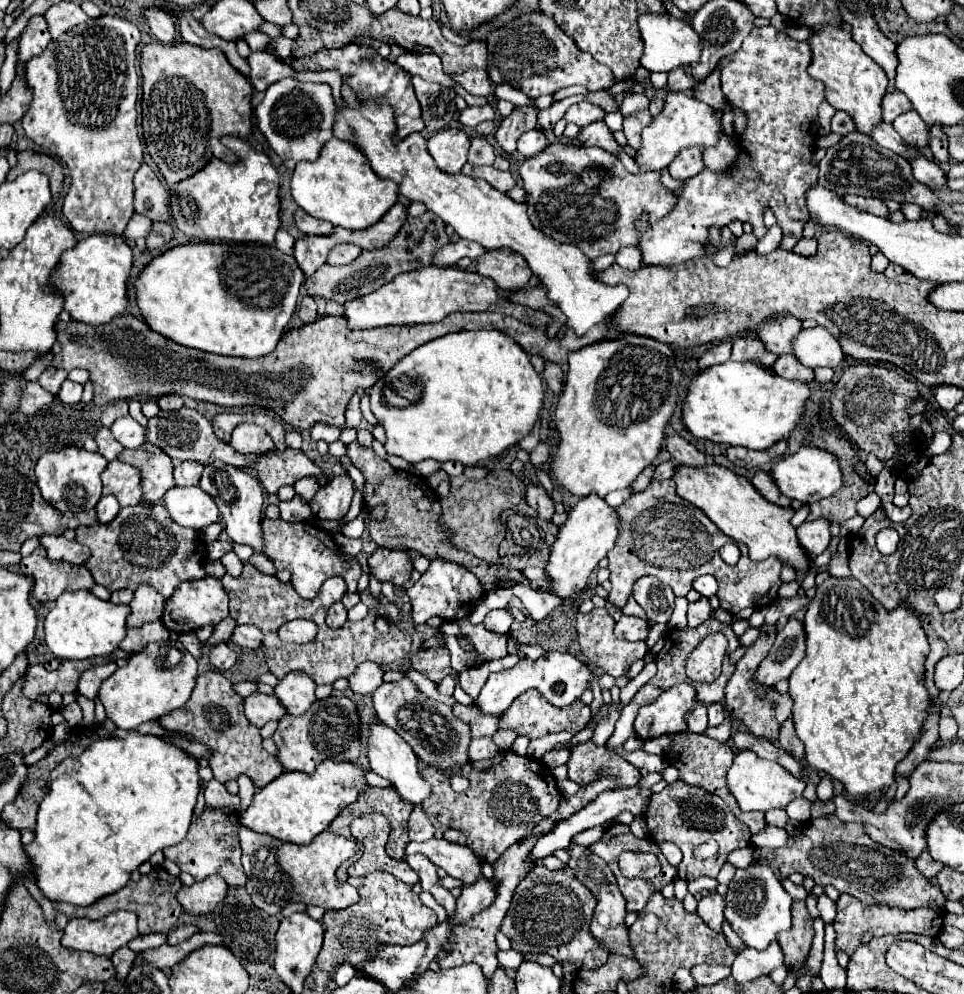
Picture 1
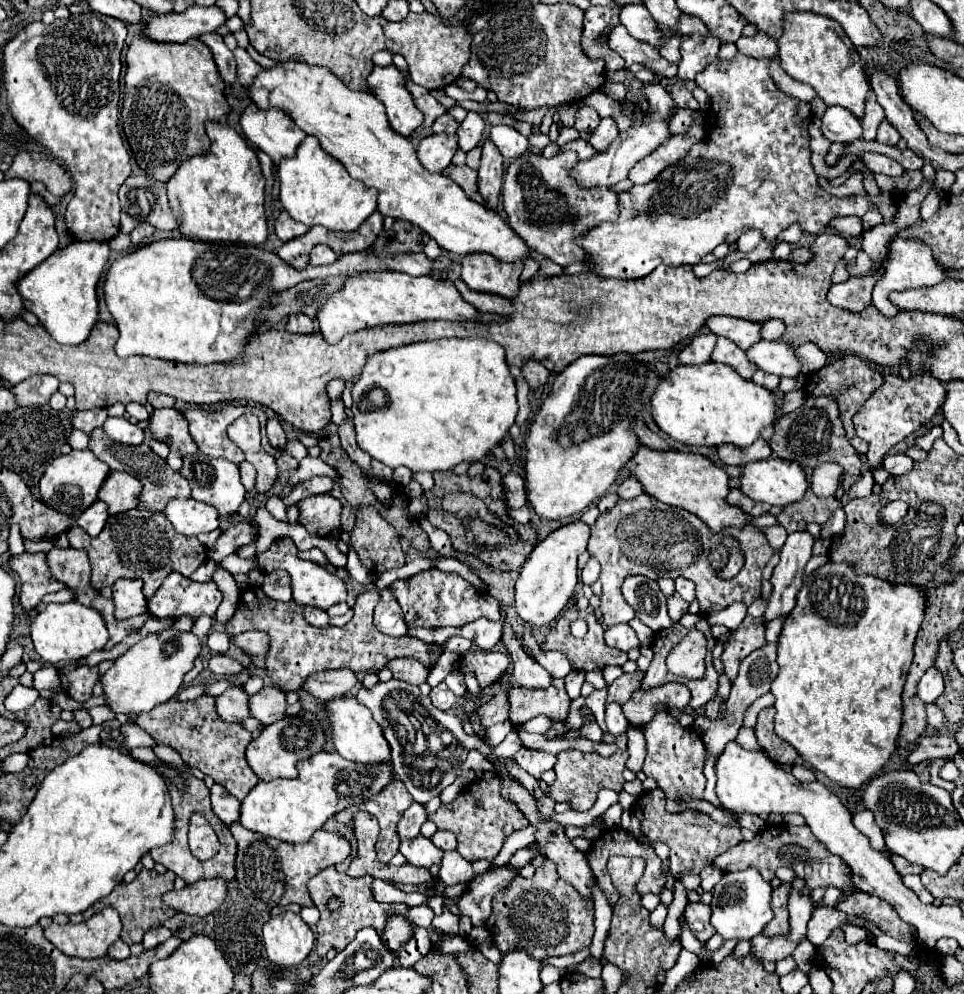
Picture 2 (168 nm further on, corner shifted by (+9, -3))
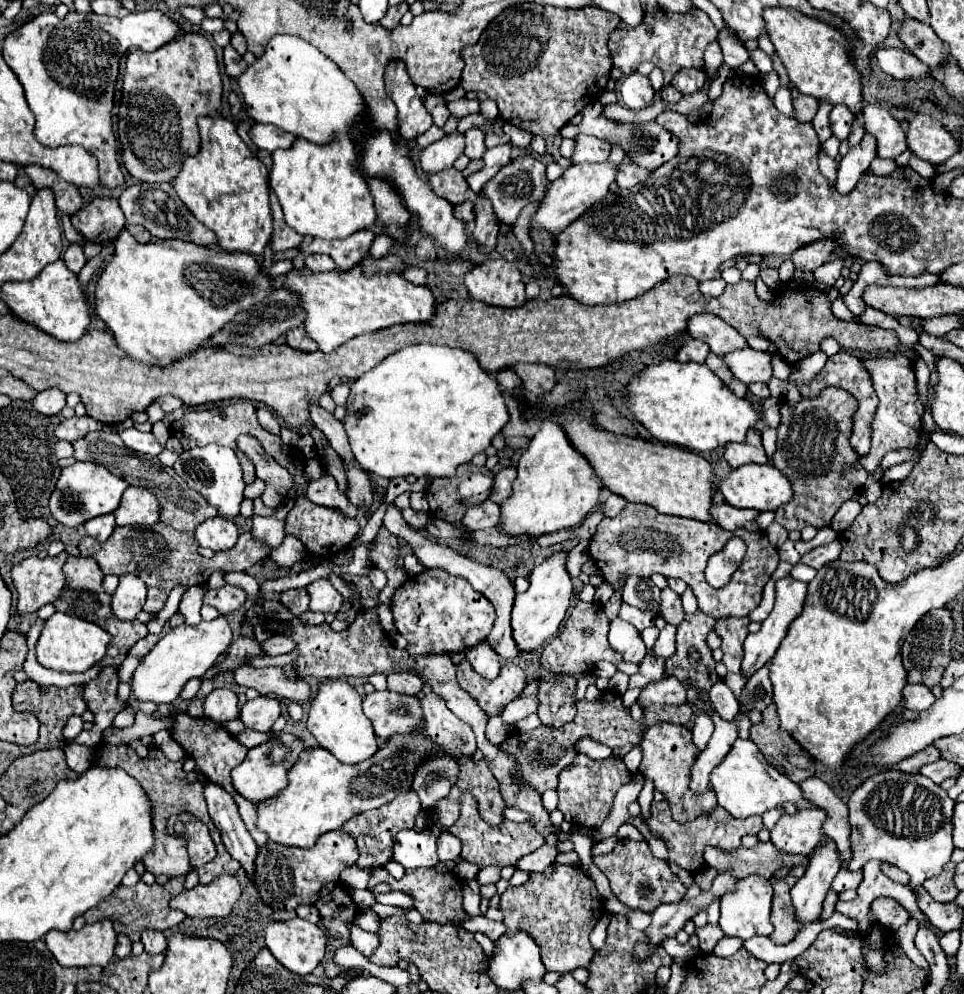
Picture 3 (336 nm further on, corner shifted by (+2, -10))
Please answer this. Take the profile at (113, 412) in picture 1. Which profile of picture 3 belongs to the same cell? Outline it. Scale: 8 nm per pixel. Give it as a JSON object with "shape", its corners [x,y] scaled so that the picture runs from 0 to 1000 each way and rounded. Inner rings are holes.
{"shape":[[[92,418],[88,420],[74,420],[74,422],[67,422],[65,426],[59,428],[57,432],[57,438],[59,442],[67,442],[67,444],[78,444],[78,442],[84,442],[88,440],[92,434],[105,434],[107,428],[99,422],[94,422]]]}

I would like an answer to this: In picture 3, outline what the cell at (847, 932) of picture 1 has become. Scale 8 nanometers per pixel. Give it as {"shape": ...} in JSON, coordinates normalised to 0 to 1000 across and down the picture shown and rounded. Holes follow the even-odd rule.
{"shape":[[[908,904],[904,908],[904,914],[910,923],[910,929],[916,931],[922,939],[928,939],[933,933],[941,931],[945,921],[928,906],[928,904]],[[930,933],[930,935],[926,935]]]}

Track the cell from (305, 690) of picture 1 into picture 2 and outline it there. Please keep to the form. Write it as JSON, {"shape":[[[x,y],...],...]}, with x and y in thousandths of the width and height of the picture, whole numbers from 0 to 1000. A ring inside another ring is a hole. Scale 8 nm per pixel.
{"shape":[[[274,690],[270,696],[257,702],[259,720],[272,728],[288,726],[297,716],[297,700],[286,690]]]}

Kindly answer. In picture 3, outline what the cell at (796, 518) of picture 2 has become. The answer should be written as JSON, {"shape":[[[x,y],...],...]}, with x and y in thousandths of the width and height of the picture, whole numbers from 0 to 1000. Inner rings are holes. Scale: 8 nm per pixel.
{"shape":[[[858,391],[848,401],[833,401],[827,409],[812,405],[802,468],[823,486],[823,504],[808,510],[804,516],[804,524],[816,534],[831,534],[835,528],[843,528],[848,532],[862,528],[872,506],[883,502],[883,498],[889,494],[885,486],[897,484],[897,470],[893,470],[891,458],[881,448],[887,411],[889,403],[877,391]],[[850,474],[868,474],[864,480],[854,480],[862,486],[854,486],[852,496]]]}

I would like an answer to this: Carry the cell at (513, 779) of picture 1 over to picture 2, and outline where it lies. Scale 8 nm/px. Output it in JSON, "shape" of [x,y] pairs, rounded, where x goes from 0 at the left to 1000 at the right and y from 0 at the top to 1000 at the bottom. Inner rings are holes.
{"shape":[[[512,783],[510,787],[500,785],[500,793],[498,793],[498,787],[492,787],[492,793],[475,799],[475,803],[471,807],[456,811],[446,821],[446,825],[454,833],[461,833],[461,835],[467,835],[473,839],[473,845],[475,845],[473,857],[479,863],[483,863],[485,867],[492,867],[496,863],[510,865],[519,857],[523,845],[531,837],[548,831],[546,823],[537,817],[537,813],[533,813],[533,809],[529,809],[527,805],[521,805],[517,783]]]}

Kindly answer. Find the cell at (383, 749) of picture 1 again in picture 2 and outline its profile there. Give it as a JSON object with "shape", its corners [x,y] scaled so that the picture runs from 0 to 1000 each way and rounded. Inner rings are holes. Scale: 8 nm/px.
{"shape":[[[351,700],[344,704],[336,706],[340,728],[342,728],[342,742],[346,746],[349,757],[365,767],[376,767],[376,769],[392,769],[400,767],[405,769],[405,751],[400,748],[400,742],[396,740],[396,734],[369,702],[365,700]]]}

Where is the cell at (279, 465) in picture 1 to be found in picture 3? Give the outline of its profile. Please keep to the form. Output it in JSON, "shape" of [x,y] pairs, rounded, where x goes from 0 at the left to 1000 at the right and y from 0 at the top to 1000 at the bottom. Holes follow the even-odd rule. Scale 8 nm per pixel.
{"shape":[[[339,476],[335,478],[331,484],[325,484],[318,492],[318,502],[325,504],[327,508],[335,508],[335,510],[348,510],[352,514],[356,514],[360,520],[368,520],[370,512],[366,506],[362,506],[360,498],[356,498],[348,486],[348,482]]]}

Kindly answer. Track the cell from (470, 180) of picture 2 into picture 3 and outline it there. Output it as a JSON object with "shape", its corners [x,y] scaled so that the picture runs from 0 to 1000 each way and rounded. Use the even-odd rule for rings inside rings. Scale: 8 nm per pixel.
{"shape":[[[462,170],[453,176],[445,178],[445,184],[453,196],[462,198],[468,204],[480,204],[487,194],[487,184],[482,184],[482,176],[474,170]]]}

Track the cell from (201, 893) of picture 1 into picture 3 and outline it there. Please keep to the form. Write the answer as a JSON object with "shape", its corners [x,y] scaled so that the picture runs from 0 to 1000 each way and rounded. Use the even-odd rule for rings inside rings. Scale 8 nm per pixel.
{"shape":[[[229,880],[217,890],[204,890],[177,904],[177,914],[190,916],[194,923],[217,925],[235,923],[250,900],[250,892],[242,880]]]}

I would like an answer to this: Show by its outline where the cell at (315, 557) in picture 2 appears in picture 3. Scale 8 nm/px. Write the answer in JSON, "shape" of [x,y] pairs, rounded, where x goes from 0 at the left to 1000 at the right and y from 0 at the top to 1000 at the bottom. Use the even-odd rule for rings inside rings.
{"shape":[[[298,502],[291,506],[287,516],[283,520],[262,520],[260,538],[269,542],[269,546],[275,546],[277,550],[287,552],[296,542],[296,520],[305,510],[305,504]]]}

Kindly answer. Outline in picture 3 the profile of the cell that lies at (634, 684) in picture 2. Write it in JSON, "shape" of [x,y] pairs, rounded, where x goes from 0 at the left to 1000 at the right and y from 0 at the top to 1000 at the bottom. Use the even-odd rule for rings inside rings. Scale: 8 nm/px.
{"shape":[[[671,657],[671,661],[669,661],[669,663],[665,665],[665,669],[663,669],[663,677],[655,679],[655,683],[652,683],[652,693],[667,693],[667,691],[671,691],[673,687],[677,687],[677,683],[690,681],[688,667],[690,667],[690,663]]]}

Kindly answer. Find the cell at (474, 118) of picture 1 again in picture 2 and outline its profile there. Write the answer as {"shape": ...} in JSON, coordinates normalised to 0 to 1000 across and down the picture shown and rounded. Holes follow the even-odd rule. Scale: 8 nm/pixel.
{"shape":[[[461,115],[459,119],[454,119],[450,125],[448,125],[448,133],[465,133],[465,135],[471,135],[475,131],[475,123],[467,117],[467,115]]]}

